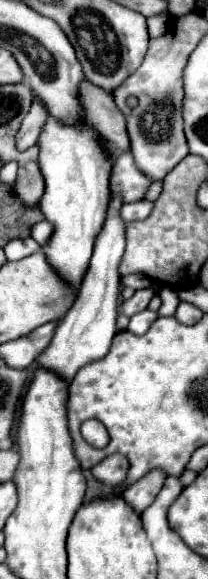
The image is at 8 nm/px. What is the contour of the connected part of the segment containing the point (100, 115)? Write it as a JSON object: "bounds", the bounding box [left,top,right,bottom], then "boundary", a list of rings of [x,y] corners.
{"bounds":[80,81,130,153],"boundary":[[[84,81],[80,87],[80,99],[88,113],[88,119],[94,123],[96,131],[112,143],[116,153],[126,153],[130,149],[130,139],[126,131],[126,119],[116,107],[110,93],[100,87]]]}

